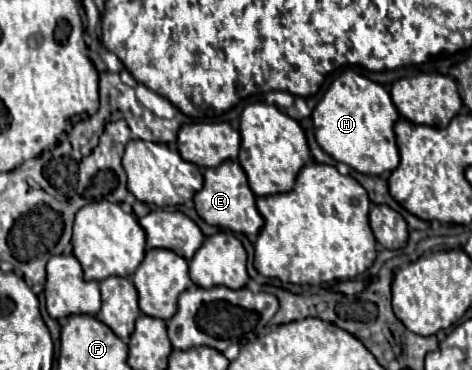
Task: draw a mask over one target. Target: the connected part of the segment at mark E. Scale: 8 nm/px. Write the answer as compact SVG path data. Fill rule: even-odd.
M223 161L219 167L205 171L203 189L195 195L195 209L205 223L243 235L257 235L265 223L255 207L255 195L247 183L247 175L235 161Z

